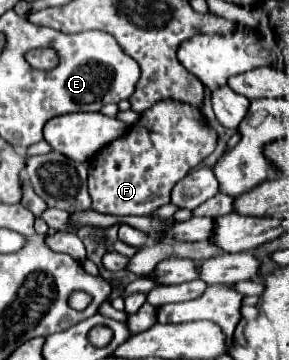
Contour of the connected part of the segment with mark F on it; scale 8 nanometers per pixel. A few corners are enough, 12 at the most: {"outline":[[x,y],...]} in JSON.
{"outline":[[157,102],[89,164],[93,210],[147,216],[215,150]]}

